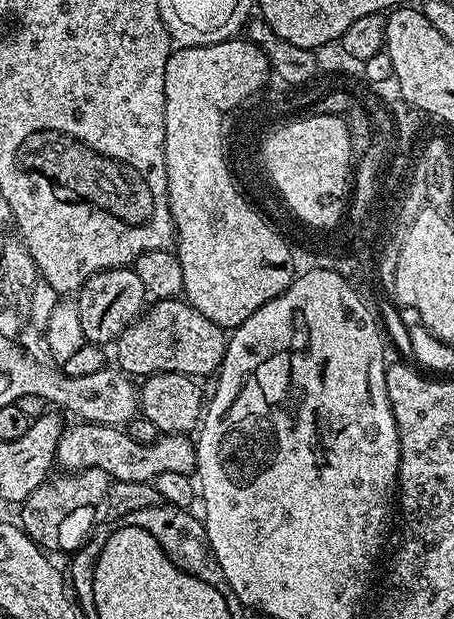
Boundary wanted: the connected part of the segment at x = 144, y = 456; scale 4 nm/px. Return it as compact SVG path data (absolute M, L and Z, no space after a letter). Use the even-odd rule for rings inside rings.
M75 422L68 427L55 451L58 463L64 464L67 470L96 468L112 481L151 482L162 472L195 471L195 446L187 436L160 435L152 444L138 444L131 440L131 435L122 427L109 424L89 424Z

